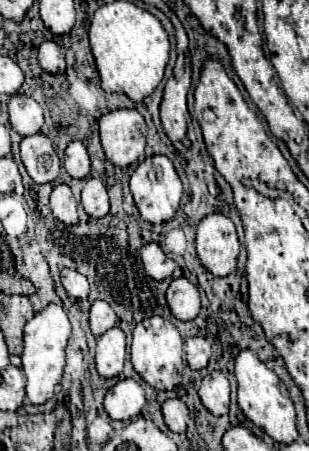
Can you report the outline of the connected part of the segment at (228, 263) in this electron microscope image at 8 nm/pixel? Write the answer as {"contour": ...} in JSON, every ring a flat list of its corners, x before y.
{"contour":[[211,213,197,225,197,257,213,275,225,277,235,271,239,239,233,221,223,213]]}

